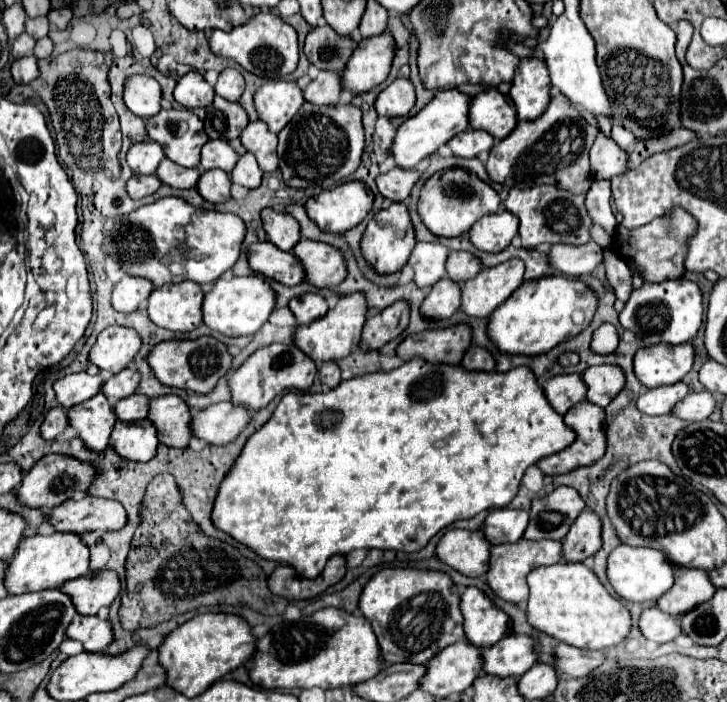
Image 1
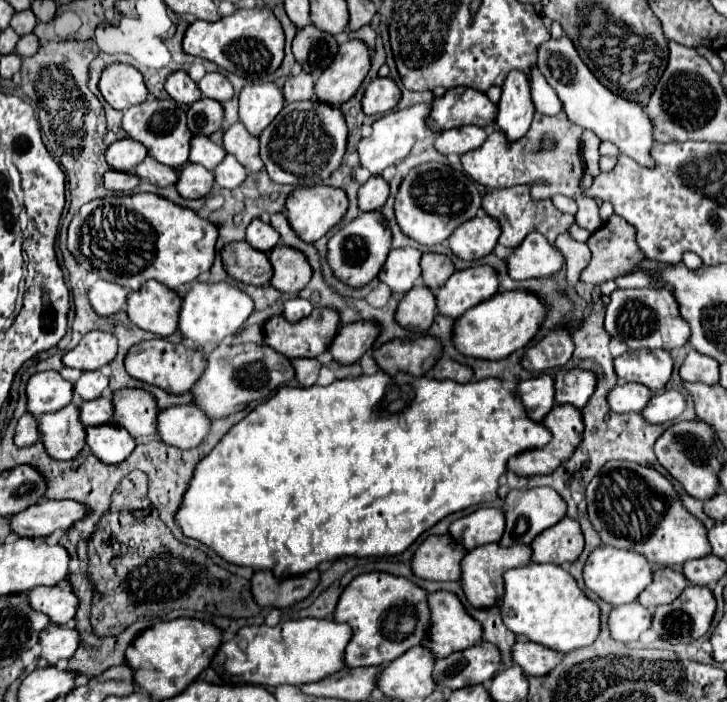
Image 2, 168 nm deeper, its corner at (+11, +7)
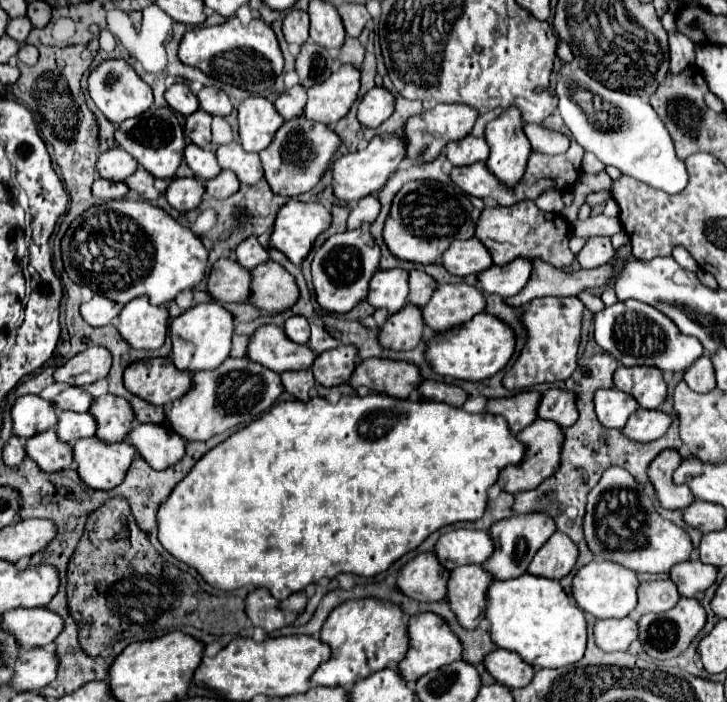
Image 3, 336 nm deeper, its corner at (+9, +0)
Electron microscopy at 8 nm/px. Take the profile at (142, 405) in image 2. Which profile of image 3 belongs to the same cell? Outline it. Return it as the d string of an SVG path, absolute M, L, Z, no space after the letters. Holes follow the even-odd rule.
M110 393L100 395L92 403L90 413L96 417L96 423L98 423L98 431L96 431L98 439L108 441L108 443L126 439L136 419L134 409L126 399L118 395L110 395Z

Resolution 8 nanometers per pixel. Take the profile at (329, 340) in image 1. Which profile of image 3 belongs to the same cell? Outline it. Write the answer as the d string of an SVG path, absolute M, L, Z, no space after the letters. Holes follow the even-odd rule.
M262 325L256 329L256 333L250 337L246 357L276 373L308 369L316 359L308 345L294 343L286 337L284 329L276 325Z

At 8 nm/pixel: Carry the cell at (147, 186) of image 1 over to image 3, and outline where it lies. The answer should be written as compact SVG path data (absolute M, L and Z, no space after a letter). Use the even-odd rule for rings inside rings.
M98 179L98 183L92 185L92 193L96 197L102 199L124 199L128 193L126 183L116 183L116 181L106 181L106 179Z

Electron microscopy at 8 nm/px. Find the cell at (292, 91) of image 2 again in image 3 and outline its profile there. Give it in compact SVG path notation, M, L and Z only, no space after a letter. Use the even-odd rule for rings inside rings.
M294 85L292 89L286 89L286 91L274 101L274 107L278 109L278 113L280 113L286 121L290 121L292 117L296 117L296 115L300 115L300 113L304 111L306 101L308 101L306 89L304 89L302 85Z

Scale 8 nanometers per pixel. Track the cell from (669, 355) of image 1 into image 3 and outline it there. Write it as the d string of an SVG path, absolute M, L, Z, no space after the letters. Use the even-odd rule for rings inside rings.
M620 365L614 371L614 385L620 391L634 395L640 407L658 409L666 401L666 381L664 373L656 367L626 367Z

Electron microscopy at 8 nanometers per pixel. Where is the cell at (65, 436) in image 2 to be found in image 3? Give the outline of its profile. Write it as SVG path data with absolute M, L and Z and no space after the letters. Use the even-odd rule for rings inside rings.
M44 431L42 435L34 435L26 439L26 453L30 459L34 459L42 471L62 471L68 469L74 461L74 455L70 455L70 443L62 443L56 435L56 431Z

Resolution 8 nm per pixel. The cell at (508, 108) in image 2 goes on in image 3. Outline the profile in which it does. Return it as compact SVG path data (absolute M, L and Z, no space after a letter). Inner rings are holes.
M508 107L500 117L486 125L486 141L490 147L490 157L486 161L488 169L504 185L514 187L524 175L532 149L518 107Z

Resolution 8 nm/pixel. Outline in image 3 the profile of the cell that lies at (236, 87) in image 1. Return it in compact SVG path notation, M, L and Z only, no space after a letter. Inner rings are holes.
M208 85L208 87L204 87L196 97L198 97L198 101L200 101L200 107L202 107L204 111L212 113L212 115L226 117L226 115L232 113L232 101L230 101L230 97L228 97L222 89L218 89L218 87Z

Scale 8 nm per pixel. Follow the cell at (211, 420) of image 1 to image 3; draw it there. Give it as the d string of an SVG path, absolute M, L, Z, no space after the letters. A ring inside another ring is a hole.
M142 423L136 425L128 437L140 455L150 463L152 469L168 469L186 455L186 439L182 435L174 435L170 427L156 425L156 423Z

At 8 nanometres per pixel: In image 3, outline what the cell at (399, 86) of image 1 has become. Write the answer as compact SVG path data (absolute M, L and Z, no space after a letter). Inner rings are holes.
M386 87L370 89L358 105L358 121L364 127L380 127L394 113L394 101Z

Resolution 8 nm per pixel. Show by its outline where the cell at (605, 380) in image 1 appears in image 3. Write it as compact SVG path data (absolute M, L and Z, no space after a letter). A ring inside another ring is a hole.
M548 389L542 393L538 417L556 421L560 427L570 427L578 421L578 409L574 407L574 395L562 389Z

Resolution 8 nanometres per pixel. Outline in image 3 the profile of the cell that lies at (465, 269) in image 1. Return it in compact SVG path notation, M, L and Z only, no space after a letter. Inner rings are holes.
M412 269L410 271L410 295L408 295L408 299L412 297L414 301L410 301L410 303L424 307L424 303L430 301L430 295L434 293L436 285L438 283L434 281L434 277L430 277L426 271Z

